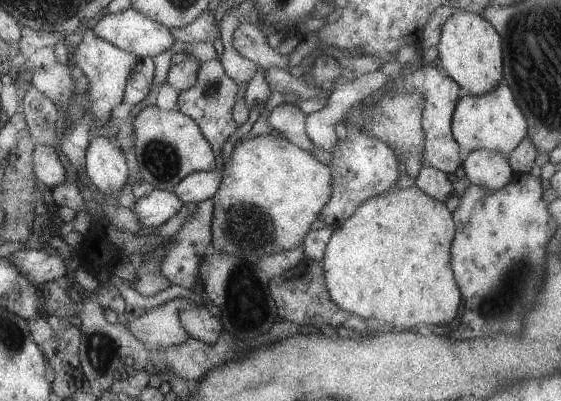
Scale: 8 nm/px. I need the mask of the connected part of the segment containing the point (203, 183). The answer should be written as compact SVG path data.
M221 162L212 171L194 171L188 174L175 188L174 193L183 203L204 201L211 198L222 181Z

